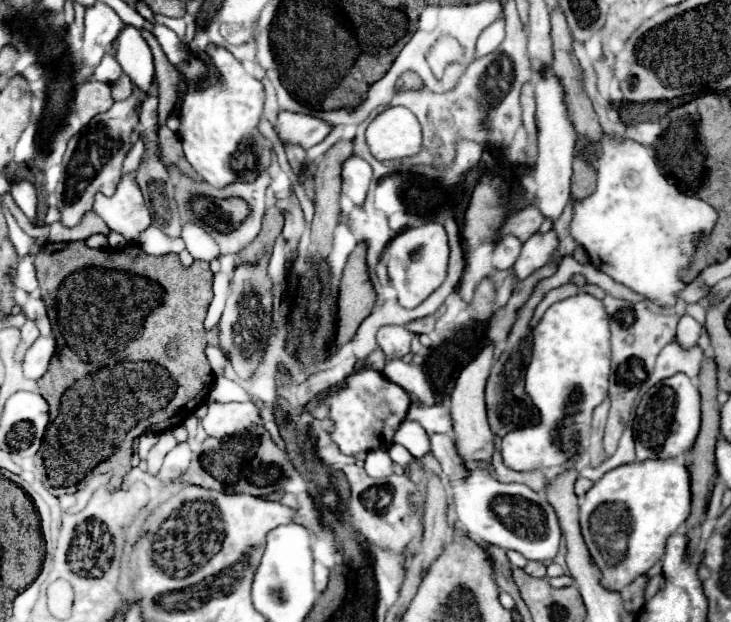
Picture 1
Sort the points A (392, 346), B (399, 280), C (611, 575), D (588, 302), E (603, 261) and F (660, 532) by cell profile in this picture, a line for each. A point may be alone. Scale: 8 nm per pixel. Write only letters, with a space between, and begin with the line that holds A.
A
B
C F
D
E

